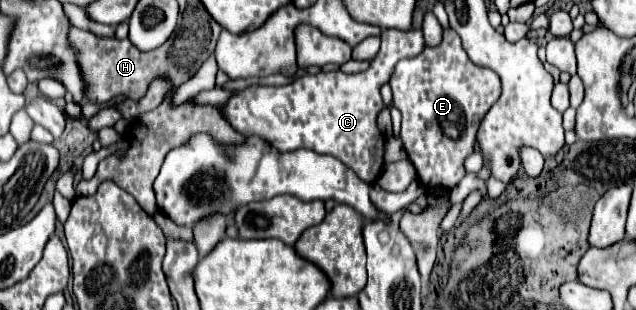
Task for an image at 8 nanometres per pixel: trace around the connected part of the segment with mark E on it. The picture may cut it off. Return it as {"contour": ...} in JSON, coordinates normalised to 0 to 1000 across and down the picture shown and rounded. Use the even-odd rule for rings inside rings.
{"contour":[[[701,90],[689,148],[667,148],[660,181],[623,206],[613,277],[619,342],[632,361],[629,445],[664,594],[676,613],[714,606],[730,574],[730,510],[745,490],[755,387],[786,310],[786,252],[774,226],[748,213],[730,168],[723,116]]]}

